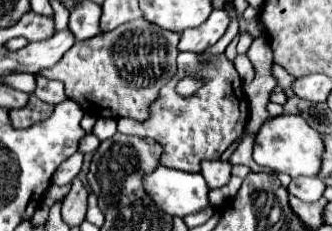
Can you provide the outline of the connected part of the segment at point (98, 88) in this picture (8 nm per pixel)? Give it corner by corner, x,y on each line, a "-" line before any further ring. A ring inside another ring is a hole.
137,18
111,32
97,34
89,40
77,40
55,66
41,70
41,76
61,80
65,84
67,98
75,100
85,114
95,118
129,116
143,120
147,118
147,108
155,100
159,88
169,82
177,70
177,42
179,34
-
115,42
119,42
117,68

